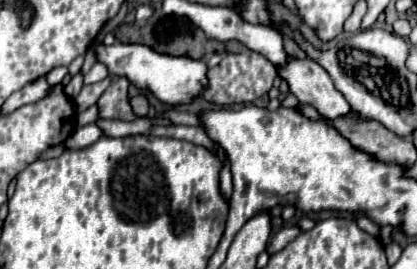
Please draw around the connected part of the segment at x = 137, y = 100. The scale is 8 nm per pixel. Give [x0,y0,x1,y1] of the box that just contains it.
[131,95,149,117]

